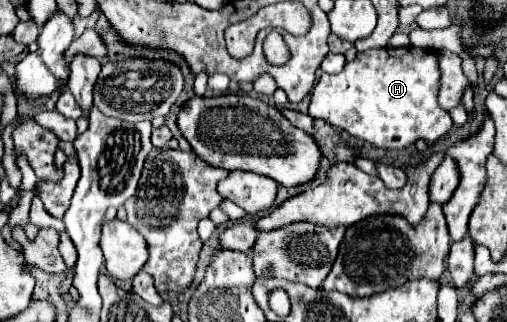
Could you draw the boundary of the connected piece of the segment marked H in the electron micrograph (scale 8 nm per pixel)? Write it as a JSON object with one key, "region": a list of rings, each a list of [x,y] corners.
{"region":[[[385,47],[357,53],[337,75],[323,73],[311,91],[309,115],[349,131],[379,149],[405,149],[419,137],[437,141],[453,127],[451,115],[437,103],[437,53],[415,47]]]}

